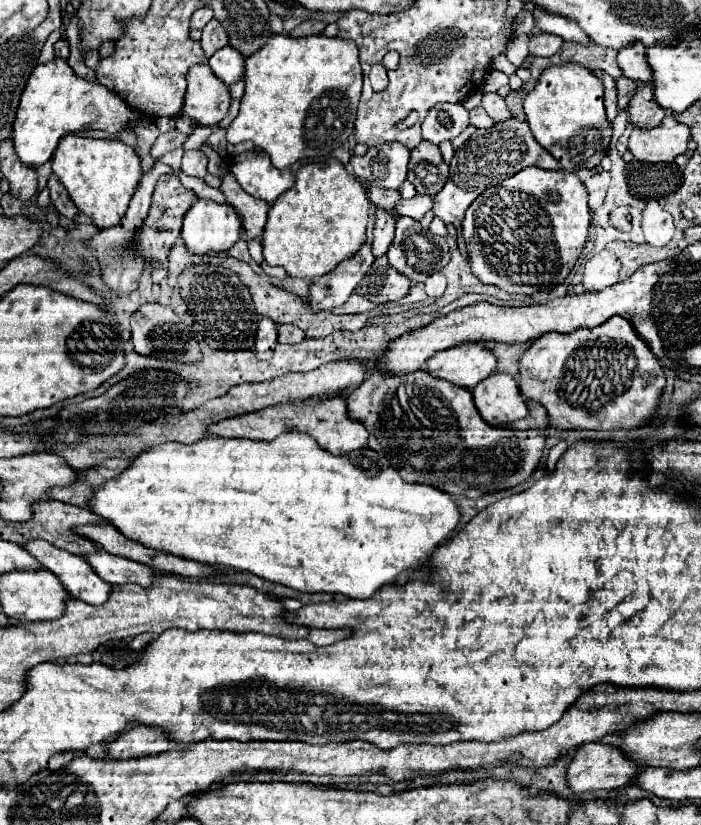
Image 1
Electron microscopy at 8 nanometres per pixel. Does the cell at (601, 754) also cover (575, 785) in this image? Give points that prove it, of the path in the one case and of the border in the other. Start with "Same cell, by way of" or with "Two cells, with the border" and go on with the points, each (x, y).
Same cell, by way of (593, 774)

